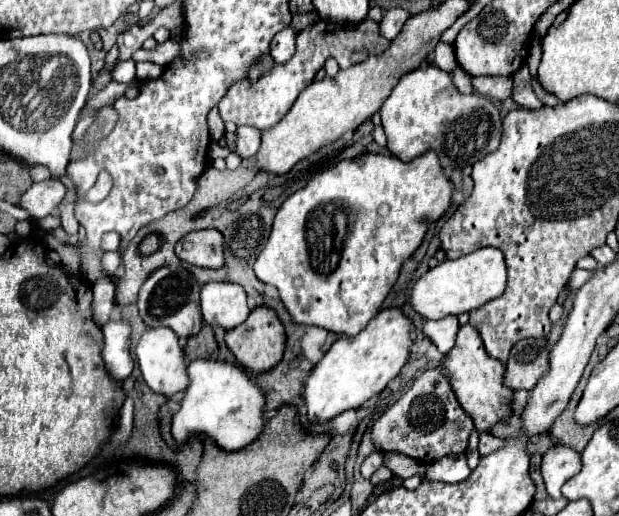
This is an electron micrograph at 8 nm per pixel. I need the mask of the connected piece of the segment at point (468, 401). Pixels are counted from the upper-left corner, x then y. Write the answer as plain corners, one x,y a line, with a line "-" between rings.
470,324
460,328
456,346
446,354
442,366
450,374
450,382
452,382
452,388
454,388
454,394
456,394
460,406
472,416
478,432
490,432
490,428
494,424
498,424
500,420
508,420
512,416
514,392
504,386
506,368
502,362
496,362
494,358
490,358
486,354
486,350
480,342
480,336
476,334
476,330

